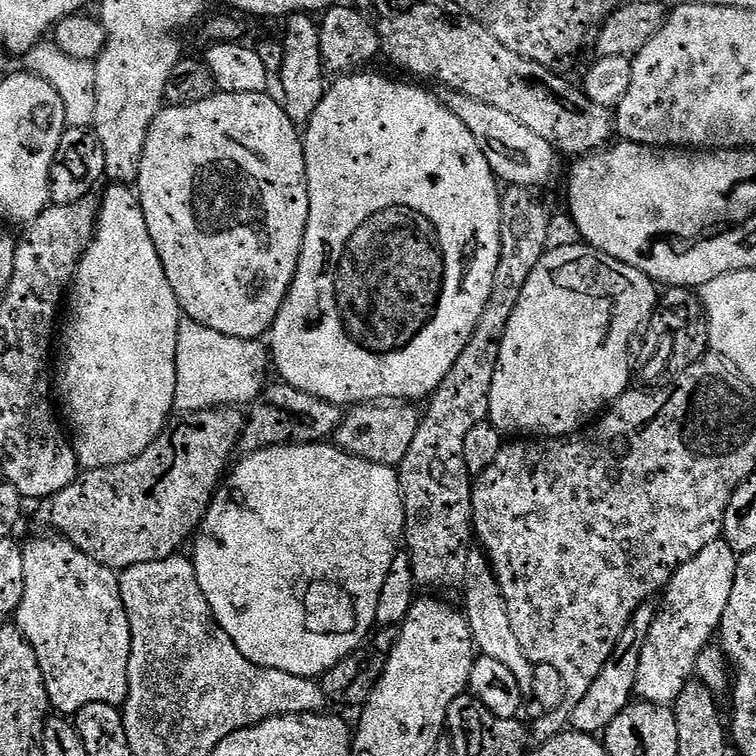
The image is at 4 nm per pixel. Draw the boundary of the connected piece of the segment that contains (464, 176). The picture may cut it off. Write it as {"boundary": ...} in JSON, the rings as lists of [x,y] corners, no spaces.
{"boundary":[[[356,70],[341,75],[344,77],[333,84],[331,81],[322,102],[318,102],[318,110],[303,129],[310,218],[292,285],[282,302],[282,310],[278,310],[278,318],[273,322],[270,333],[270,360],[274,368],[280,371],[279,379],[298,390],[341,406],[390,400],[427,401],[438,390],[446,374],[450,374],[454,362],[458,362],[458,354],[466,350],[466,342],[470,342],[478,326],[478,318],[482,318],[482,310],[486,310],[486,299],[476,292],[487,294],[494,290],[494,276],[500,257],[502,188],[496,179],[493,161],[484,153],[483,146],[474,138],[466,122],[434,93],[416,84],[391,80],[388,76],[368,71],[372,70]]]}

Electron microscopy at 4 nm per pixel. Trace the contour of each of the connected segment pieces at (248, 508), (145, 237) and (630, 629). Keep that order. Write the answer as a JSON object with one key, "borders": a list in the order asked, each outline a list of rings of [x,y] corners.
{"borders":[[[[332,442],[275,444],[257,452],[249,452],[243,459],[236,469],[233,467],[223,477],[212,504],[195,533],[190,559],[196,571],[198,586],[202,586],[202,594],[206,594],[206,602],[222,630],[230,634],[234,646],[238,646],[238,650],[250,662],[263,668],[286,670],[286,674],[319,678],[329,672],[339,660],[357,651],[363,645],[360,643],[367,638],[368,631],[376,624],[378,594],[382,594],[382,582],[386,582],[386,574],[398,555],[404,538],[404,498],[400,494],[399,475],[391,464],[358,458]]],[[[113,183],[108,187],[112,188],[106,189],[100,200],[100,216],[96,219],[96,233],[93,234],[90,246],[85,250],[84,257],[76,268],[76,279],[73,280],[72,287],[66,296],[62,323],[58,328],[58,351],[54,356],[54,396],[58,401],[59,411],[60,408],[64,411],[63,419],[70,433],[72,448],[76,451],[76,463],[85,471],[130,462],[135,456],[142,454],[146,446],[150,446],[150,442],[154,442],[154,438],[163,430],[176,408],[178,326],[182,319],[180,303],[170,286],[170,278],[166,278],[166,270],[162,270],[162,258],[158,258],[158,250],[150,238],[150,230],[142,214],[139,195],[126,184]]],[[[645,602],[632,615],[630,622],[616,640],[614,650],[608,661],[602,666],[598,678],[594,678],[594,684],[590,686],[590,690],[586,690],[584,697],[570,710],[571,727],[575,731],[593,734],[603,733],[610,726],[610,722],[614,722],[614,718],[618,718],[618,714],[622,714],[622,710],[628,707],[636,691],[636,674],[638,662],[642,659],[644,639],[648,633],[648,627],[654,622],[657,611],[658,608],[655,603]]]]}

